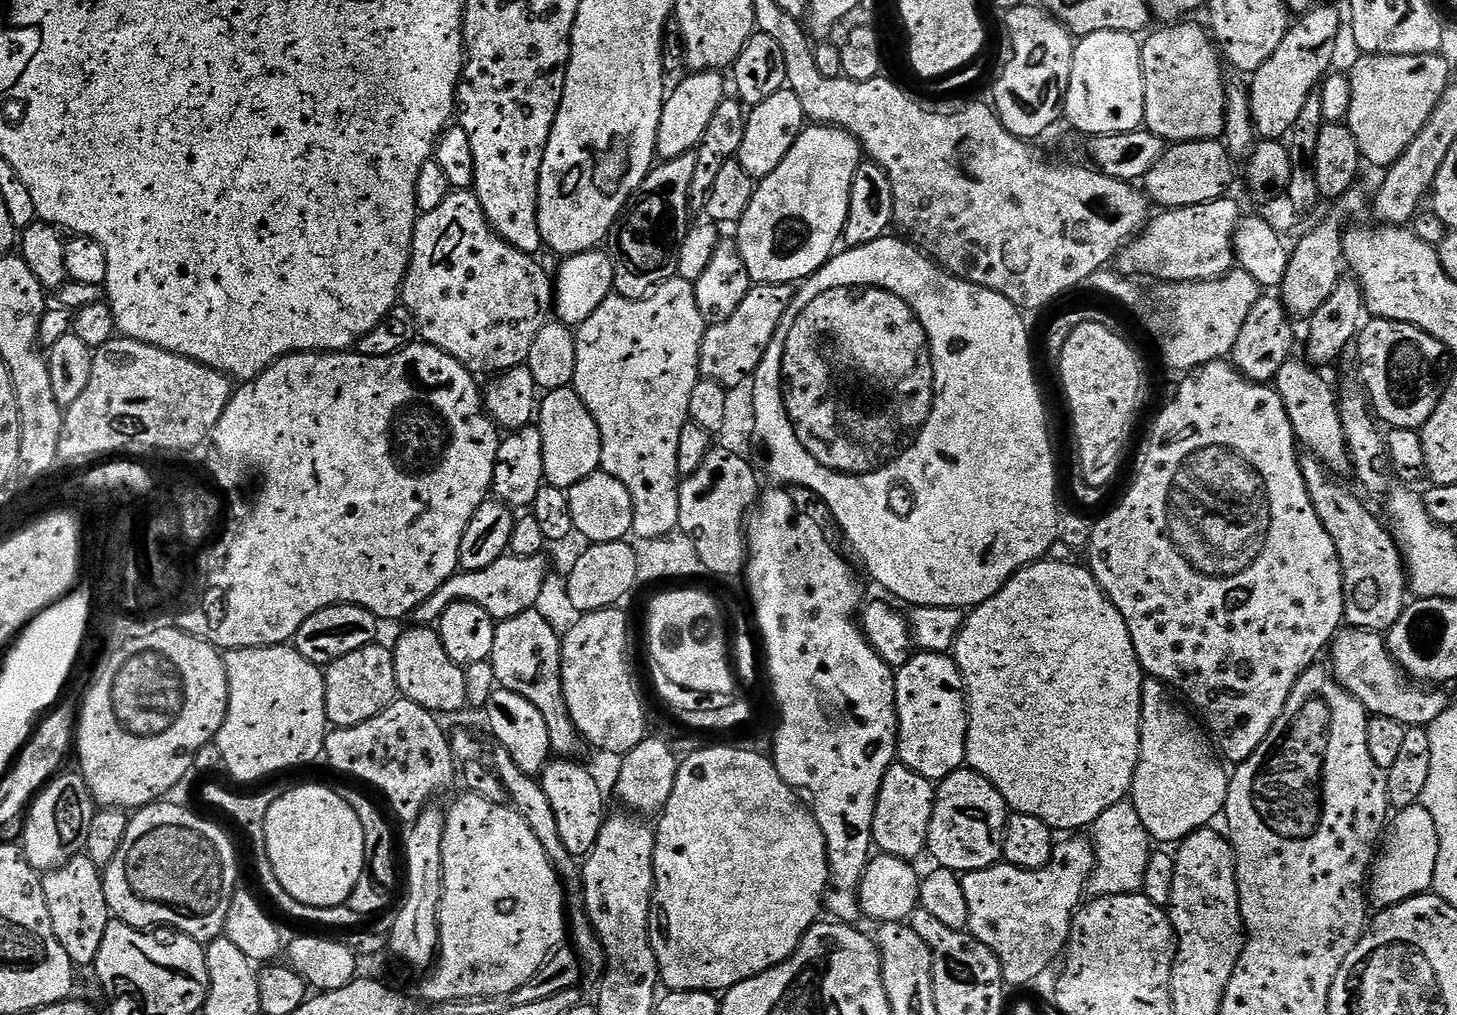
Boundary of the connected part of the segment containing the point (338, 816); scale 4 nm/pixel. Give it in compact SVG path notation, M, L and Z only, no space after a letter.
M304 784L301 788L281 791L266 816L266 850L283 889L298 902L315 908L337 908L347 905L350 894L366 866L362 822L359 814L345 802L334 787Z

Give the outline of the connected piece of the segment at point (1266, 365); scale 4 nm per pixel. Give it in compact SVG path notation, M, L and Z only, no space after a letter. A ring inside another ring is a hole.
M1262 294L1256 305L1246 314L1242 330L1232 347L1230 363L1241 376L1253 380L1256 384L1268 384L1275 381L1278 370L1287 360L1293 359L1292 347L1296 344L1296 332L1292 329L1293 317L1284 309L1284 302L1276 294Z

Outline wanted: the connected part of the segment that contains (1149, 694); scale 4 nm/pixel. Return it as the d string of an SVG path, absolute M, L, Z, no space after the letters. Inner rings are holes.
M1145 679L1142 686L1138 766L1134 770L1130 801L1133 807L1136 808L1138 816L1142 820L1142 825L1144 825L1153 841L1165 840L1166 843L1175 845L1177 842L1187 840L1199 828L1209 827L1213 823L1212 819L1223 813L1224 803L1228 797L1230 772L1222 763L1215 747L1210 743L1205 729L1191 715L1188 717L1172 701L1171 695L1173 696L1173 693L1164 681Z

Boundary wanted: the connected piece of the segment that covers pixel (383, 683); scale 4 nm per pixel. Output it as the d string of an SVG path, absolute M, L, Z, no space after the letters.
M382 644L362 646L362 650L353 650L323 669L326 714L332 728L362 726L362 722L370 722L370 718L382 714L398 698L392 648L383 648Z

